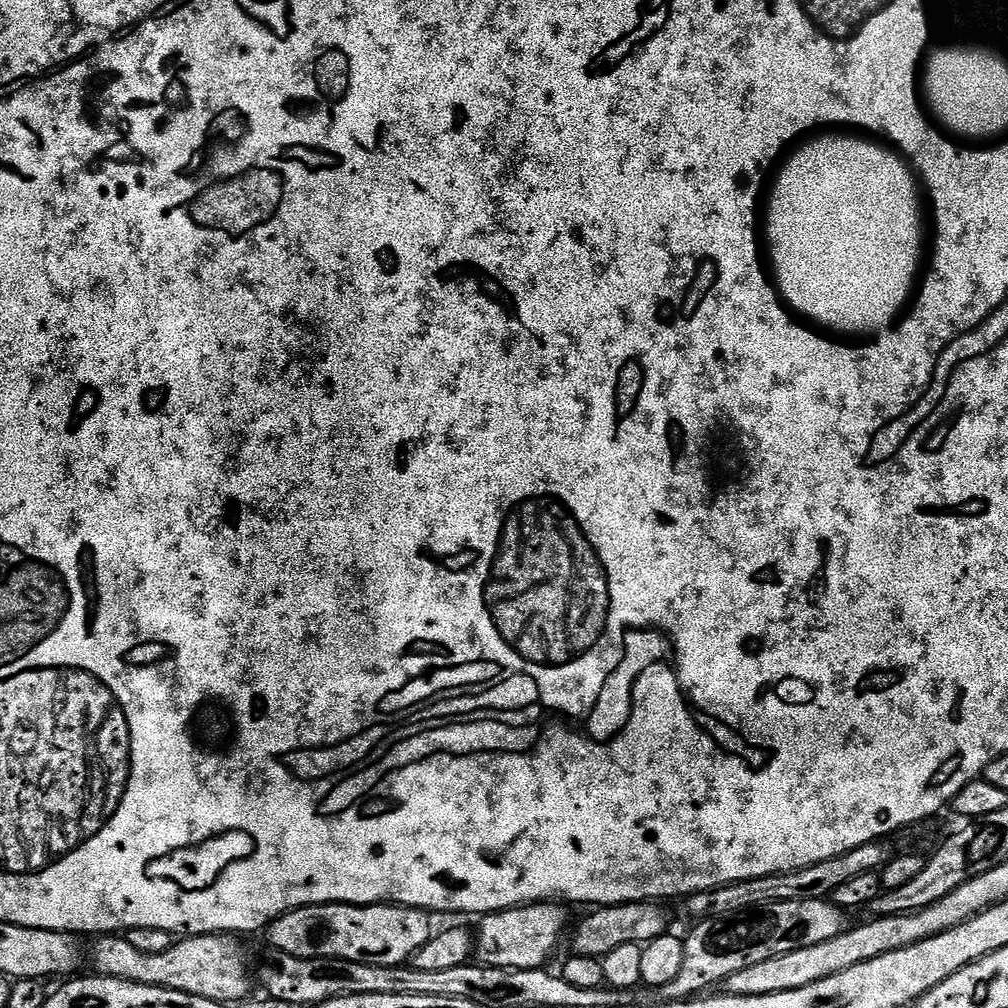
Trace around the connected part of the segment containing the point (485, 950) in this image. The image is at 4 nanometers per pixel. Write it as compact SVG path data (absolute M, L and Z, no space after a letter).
M541 902L539 904L520 904L516 908L504 908L500 912L494 912L491 914L484 914L479 917L480 920L480 929L475 929L474 932L474 960L475 963L484 964L488 968L542 968L545 967L549 962L548 959L552 956L552 951L555 950L556 947L560 944L560 939L565 939L566 929L569 927L568 924L568 916L563 912L560 908L561 905L556 902Z

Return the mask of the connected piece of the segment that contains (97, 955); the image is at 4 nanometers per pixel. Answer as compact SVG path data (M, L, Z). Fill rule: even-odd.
M100 934L92 944L91 971L98 976L113 976L119 980L138 982L142 986L158 986L170 990L182 990L186 994L198 994L202 998L222 1000L225 1002L243 1002L249 999L254 980L248 977L248 962L244 958L244 948L237 937L232 934L213 934L211 936L185 936L177 939L170 950L162 950L162 954L146 954L130 946L130 942L120 934Z

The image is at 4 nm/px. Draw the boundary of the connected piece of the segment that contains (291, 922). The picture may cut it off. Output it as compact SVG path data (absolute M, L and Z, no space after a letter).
M311 904L309 908L296 908L276 917L266 929L271 947L294 958L342 958L374 966L407 965L416 952L426 946L434 935L429 913L423 908L402 908L398 904Z

